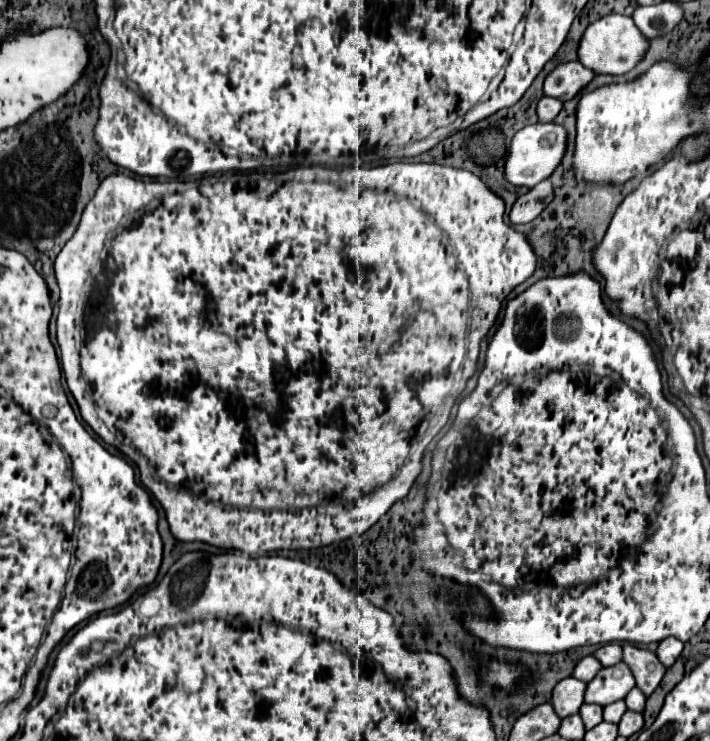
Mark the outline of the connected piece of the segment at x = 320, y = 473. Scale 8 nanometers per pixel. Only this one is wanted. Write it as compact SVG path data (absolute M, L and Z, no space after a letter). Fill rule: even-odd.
M388 163L372 169L326 169L326 167L298 167L284 173L270 173L270 171L236 171L226 175L212 175L200 180L171 180L171 181L140 181L122 173L106 177L100 187L96 189L90 203L84 207L82 219L76 227L76 233L72 239L64 245L64 249L58 253L54 271L60 287L60 313L56 319L56 341L60 347L60 363L62 371L66 375L66 385L70 393L74 395L82 419L94 429L96 435L100 435L106 443L118 447L122 453L126 453L140 469L140 481L142 485L158 499L158 503L166 511L166 519L170 525L170 531L180 541L202 541L224 549L240 549L250 555L264 555L268 551L278 549L314 549L322 545L330 545L334 541L342 541L348 537L354 537L358 533L364 533L370 529L390 507L394 501L408 495L414 479L420 473L420 457L432 437L443 429L449 422L451 409L456 404L458 393L466 387L466 379L476 369L476 357L478 357L478 345L480 339L488 333L492 323L496 321L496 315L500 311L502 301L508 297L508 293L526 281L536 267L536 257L532 247L528 245L526 237L512 227L504 223L504 201L494 195L486 185L470 171L444 167L436 163ZM394 331L398 333L398 341L394 343ZM450 395L450 403L444 405L444 399Z

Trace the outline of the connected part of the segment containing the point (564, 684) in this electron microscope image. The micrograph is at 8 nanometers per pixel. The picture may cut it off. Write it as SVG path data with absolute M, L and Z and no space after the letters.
M568 677L568 679L562 679L560 683L556 683L556 687L552 689L550 703L552 703L556 715L568 717L568 715L578 713L582 701L584 701L582 697L584 697L584 683Z

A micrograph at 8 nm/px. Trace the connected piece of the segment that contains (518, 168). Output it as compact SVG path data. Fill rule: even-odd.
M536 123L536 125L528 125L528 127L520 129L508 145L506 165L504 165L506 181L512 185L534 187L536 183L540 183L552 175L552 171L556 169L556 165L560 163L560 159L564 155L564 149L566 149L566 131L560 125Z

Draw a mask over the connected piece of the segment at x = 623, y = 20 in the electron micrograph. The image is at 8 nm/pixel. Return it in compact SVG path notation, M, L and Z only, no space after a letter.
M606 15L586 27L578 47L578 61L588 69L592 69L594 73L624 75L644 57L646 49L648 49L648 39L636 29L630 17Z

